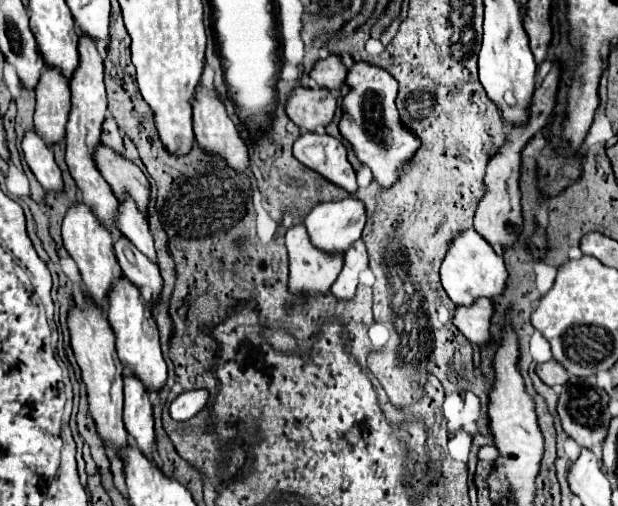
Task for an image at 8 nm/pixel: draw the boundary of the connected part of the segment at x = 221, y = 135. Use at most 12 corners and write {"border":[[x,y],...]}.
{"border":[[196,92],[194,134],[254,184],[248,148],[218,94]]}

